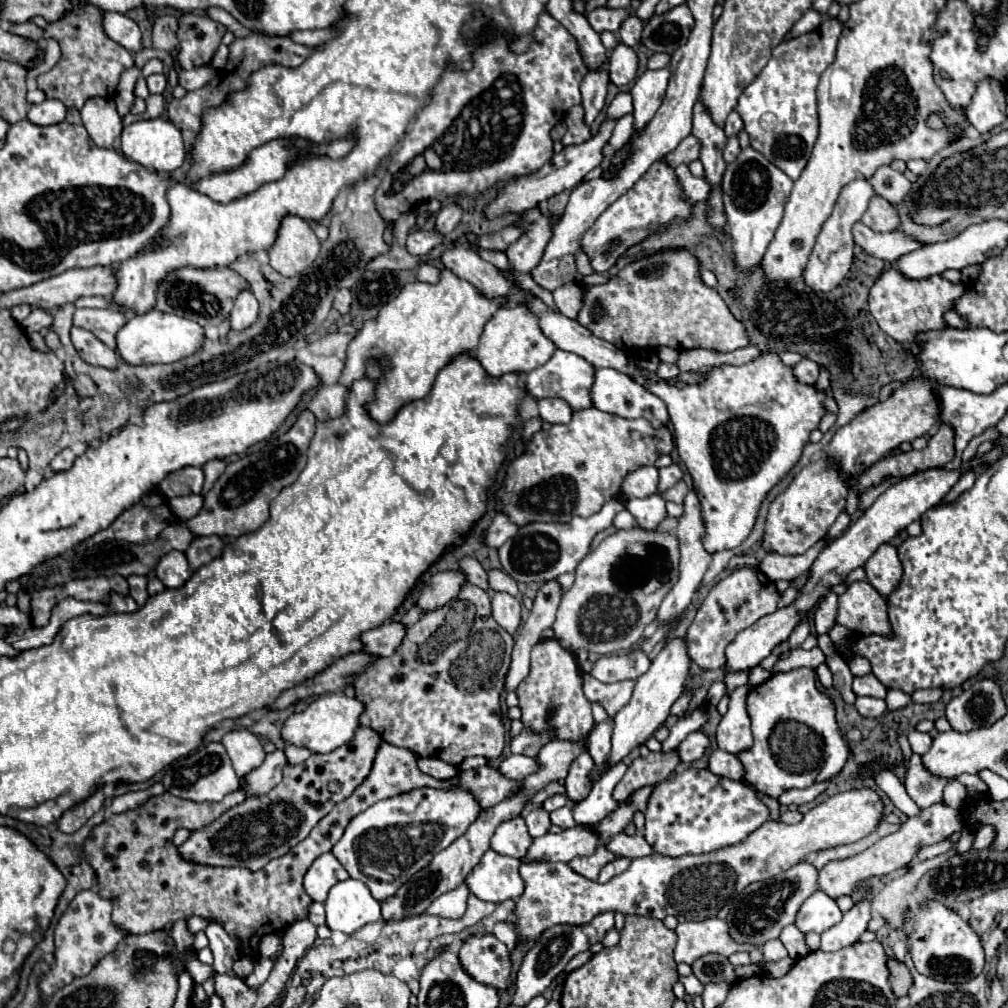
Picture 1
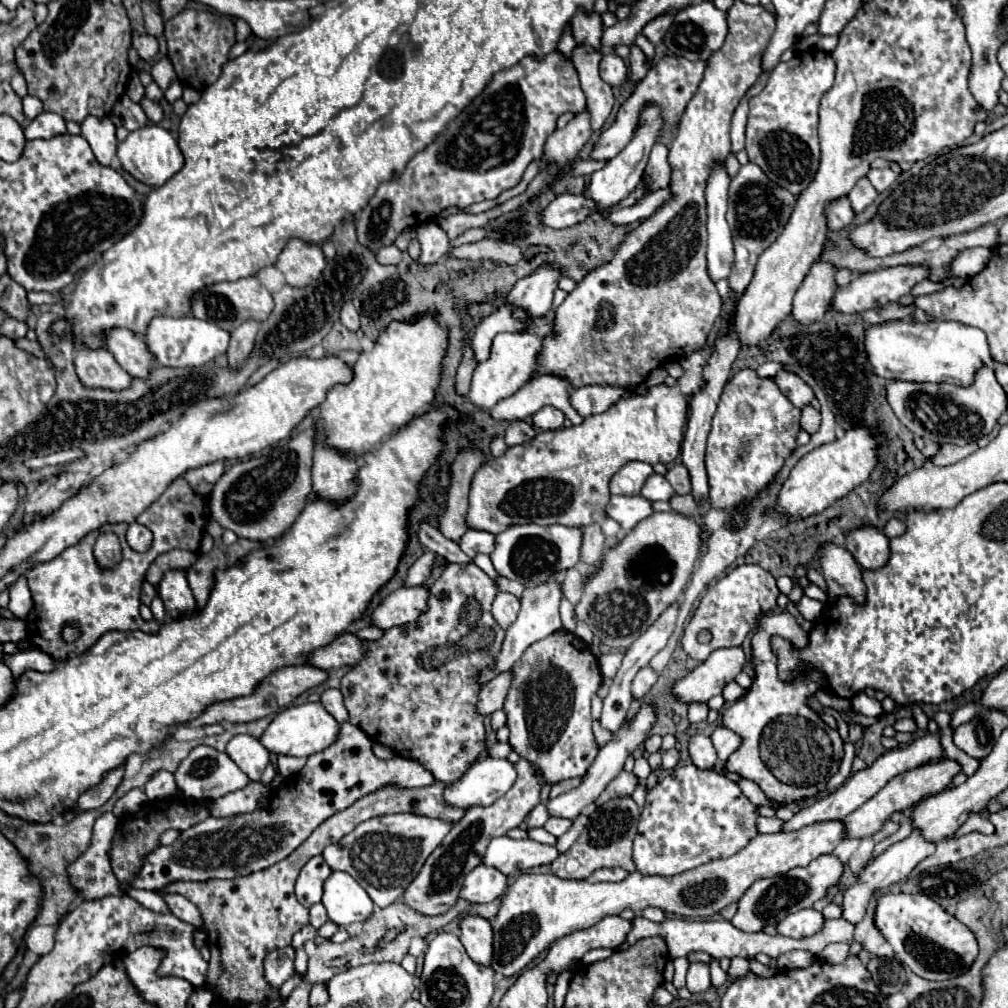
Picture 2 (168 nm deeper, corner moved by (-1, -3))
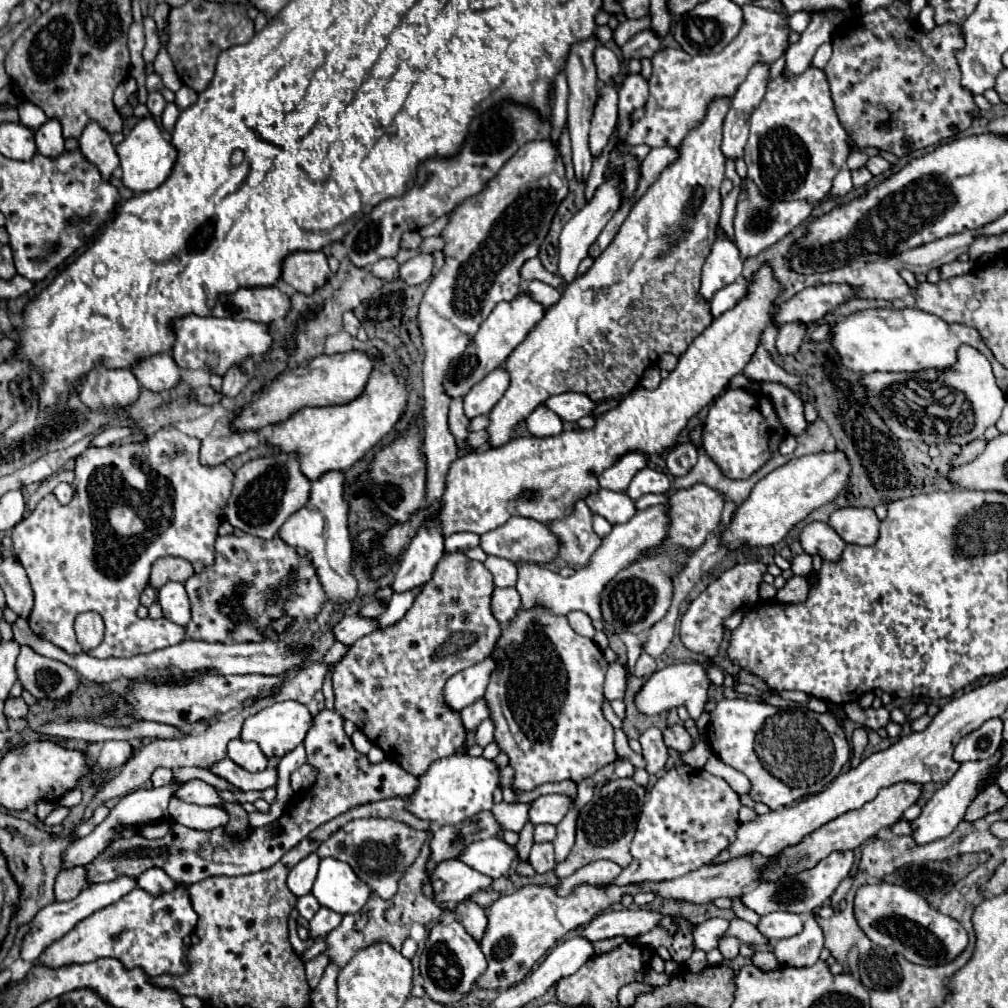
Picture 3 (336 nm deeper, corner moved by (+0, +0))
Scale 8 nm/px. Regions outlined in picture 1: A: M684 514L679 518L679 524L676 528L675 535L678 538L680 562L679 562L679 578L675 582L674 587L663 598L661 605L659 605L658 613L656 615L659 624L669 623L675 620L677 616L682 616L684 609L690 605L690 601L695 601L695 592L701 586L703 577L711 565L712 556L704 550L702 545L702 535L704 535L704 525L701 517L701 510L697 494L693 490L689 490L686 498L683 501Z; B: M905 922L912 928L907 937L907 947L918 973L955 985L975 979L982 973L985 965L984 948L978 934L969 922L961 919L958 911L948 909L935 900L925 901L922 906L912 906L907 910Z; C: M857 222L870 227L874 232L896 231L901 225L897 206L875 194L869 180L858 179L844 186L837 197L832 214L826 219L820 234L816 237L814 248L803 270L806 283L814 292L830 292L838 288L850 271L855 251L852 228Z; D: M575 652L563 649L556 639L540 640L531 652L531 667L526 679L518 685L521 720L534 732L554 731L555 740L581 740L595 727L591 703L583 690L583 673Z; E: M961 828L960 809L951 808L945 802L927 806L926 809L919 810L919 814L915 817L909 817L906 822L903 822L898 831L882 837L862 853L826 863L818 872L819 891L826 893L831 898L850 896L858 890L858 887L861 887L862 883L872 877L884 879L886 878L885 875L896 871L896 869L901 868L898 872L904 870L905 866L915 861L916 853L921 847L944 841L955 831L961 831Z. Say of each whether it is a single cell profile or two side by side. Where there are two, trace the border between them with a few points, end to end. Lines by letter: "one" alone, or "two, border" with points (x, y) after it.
A: one
B: one
C: two, border (875, 194), (861, 215), (861, 221)
D: one
E: one

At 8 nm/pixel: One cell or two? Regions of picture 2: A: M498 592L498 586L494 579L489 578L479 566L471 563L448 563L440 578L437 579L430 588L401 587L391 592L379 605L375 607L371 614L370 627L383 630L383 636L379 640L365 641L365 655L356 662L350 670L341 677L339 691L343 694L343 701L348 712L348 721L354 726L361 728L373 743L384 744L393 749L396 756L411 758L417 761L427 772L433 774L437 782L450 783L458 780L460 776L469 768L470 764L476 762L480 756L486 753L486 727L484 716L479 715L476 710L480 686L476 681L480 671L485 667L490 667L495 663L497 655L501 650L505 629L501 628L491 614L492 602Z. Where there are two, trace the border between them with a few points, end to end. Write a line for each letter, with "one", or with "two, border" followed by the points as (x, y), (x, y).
A: two, border (428, 589), (426, 609), (416, 619), (383, 631)

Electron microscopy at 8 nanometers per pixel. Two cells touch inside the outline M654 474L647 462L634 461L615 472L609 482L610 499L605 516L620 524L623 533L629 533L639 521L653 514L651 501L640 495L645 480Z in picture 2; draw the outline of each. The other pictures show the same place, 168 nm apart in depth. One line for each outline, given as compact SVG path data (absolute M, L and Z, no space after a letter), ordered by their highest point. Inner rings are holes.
M634 461L615 472L609 482L610 495L638 496L645 480L654 474L647 462Z
M610 495L609 504L605 507L605 516L617 521L623 533L629 533L639 521L651 516L653 511L651 501L641 495Z

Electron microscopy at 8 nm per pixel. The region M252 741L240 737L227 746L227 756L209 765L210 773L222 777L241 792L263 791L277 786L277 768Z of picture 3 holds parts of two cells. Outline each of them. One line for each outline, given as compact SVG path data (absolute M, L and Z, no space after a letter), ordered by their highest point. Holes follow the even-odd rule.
M240 737L228 743L227 756L250 773L265 771L271 765L271 760L264 755L257 743L243 741Z
M226 756L214 762L213 765L209 765L208 768L210 773L222 777L241 792L263 791L277 786L278 771L275 766L267 767L265 771L259 773L250 773Z

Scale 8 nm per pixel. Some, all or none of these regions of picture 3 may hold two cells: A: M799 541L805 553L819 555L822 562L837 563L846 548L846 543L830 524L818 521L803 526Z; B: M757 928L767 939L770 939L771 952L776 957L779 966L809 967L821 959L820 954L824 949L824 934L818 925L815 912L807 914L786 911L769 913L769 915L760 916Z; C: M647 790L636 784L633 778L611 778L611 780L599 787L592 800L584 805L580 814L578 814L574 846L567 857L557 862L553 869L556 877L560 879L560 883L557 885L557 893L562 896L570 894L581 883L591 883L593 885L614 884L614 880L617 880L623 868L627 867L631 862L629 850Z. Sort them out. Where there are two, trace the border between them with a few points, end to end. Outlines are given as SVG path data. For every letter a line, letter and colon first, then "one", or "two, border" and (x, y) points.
A: one
B: two, border (803, 914), (803, 926), (798, 934), (787, 938), (774, 939), (771, 942)
C: two, border (622, 868), (612, 860), (592, 860), (560, 880)

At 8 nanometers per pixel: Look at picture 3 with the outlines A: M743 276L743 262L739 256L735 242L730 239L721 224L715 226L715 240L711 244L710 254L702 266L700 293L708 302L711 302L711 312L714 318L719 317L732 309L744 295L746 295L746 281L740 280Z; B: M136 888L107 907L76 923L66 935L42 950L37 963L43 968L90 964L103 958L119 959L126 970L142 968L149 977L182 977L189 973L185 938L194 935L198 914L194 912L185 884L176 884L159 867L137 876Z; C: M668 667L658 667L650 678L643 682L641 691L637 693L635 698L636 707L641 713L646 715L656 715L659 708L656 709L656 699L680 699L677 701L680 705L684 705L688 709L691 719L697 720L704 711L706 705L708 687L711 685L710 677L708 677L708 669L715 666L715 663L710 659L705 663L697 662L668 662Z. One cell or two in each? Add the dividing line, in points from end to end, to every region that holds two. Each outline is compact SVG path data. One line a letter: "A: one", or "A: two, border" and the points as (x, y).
A: two, border (740, 280), (722, 286), (711, 297), (711, 301)
B: two, border (177, 884), (169, 892), (164, 892), (157, 896), (137, 886)
C: one

